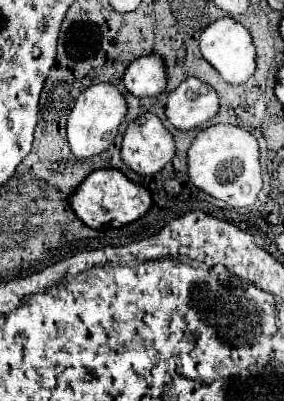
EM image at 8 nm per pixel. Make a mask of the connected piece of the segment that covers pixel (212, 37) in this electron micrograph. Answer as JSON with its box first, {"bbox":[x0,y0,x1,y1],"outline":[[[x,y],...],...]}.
{"bbox":[199,18,255,84],"outline":[[[219,18],[209,24],[199,36],[201,56],[219,72],[219,76],[229,84],[247,82],[247,78],[255,72],[255,46],[251,34],[245,26],[235,22],[233,18]]]}

